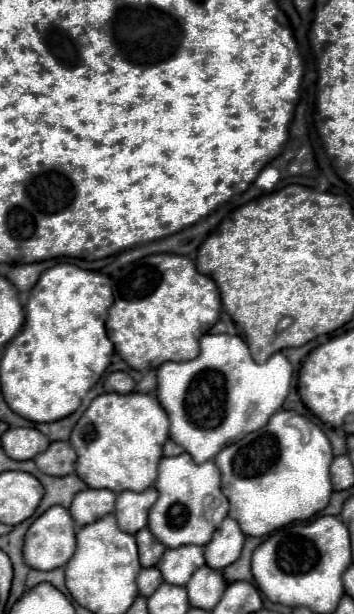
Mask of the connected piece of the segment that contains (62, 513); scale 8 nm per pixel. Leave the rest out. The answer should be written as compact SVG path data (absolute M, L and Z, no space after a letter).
M51 506L27 530L23 558L35 570L65 566L75 552L75 522L63 506Z

